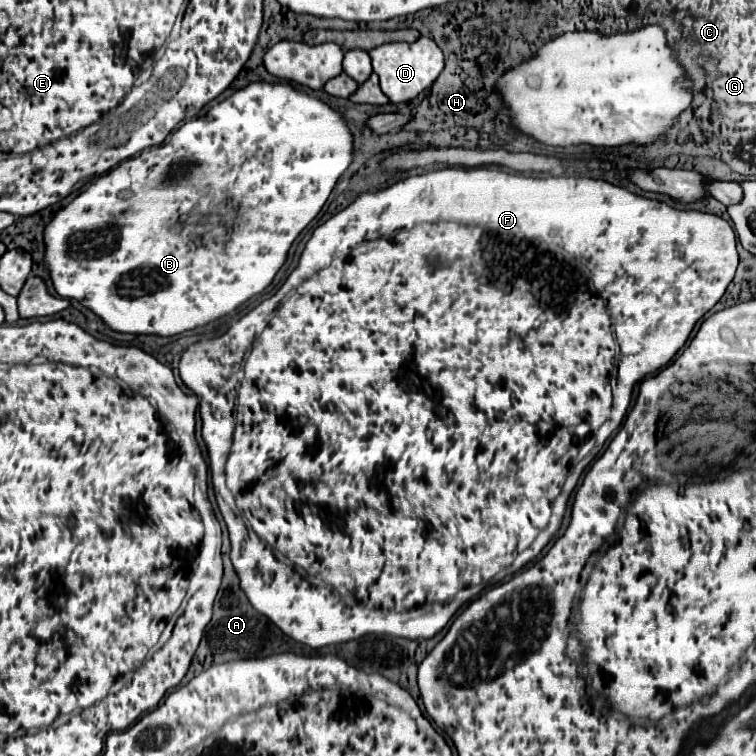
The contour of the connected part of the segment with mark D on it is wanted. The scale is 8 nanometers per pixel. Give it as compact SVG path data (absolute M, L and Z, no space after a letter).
M419 37L415 43L387 43L369 51L373 73L381 79L381 91L391 103L403 103L415 99L421 91L429 89L443 71L443 53L429 37Z

